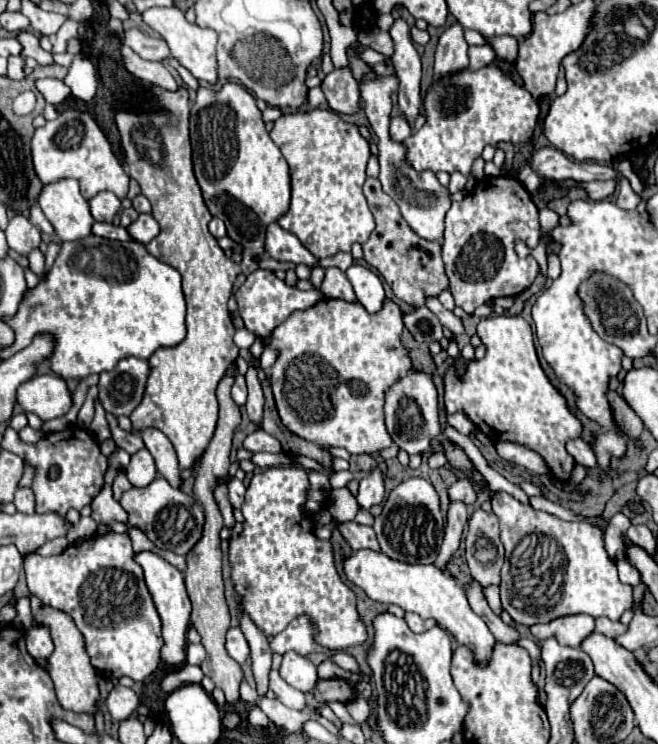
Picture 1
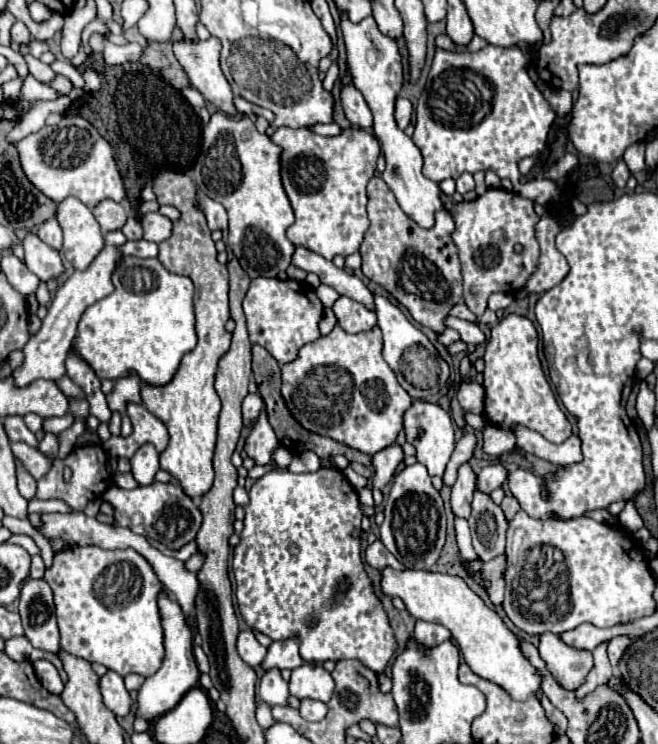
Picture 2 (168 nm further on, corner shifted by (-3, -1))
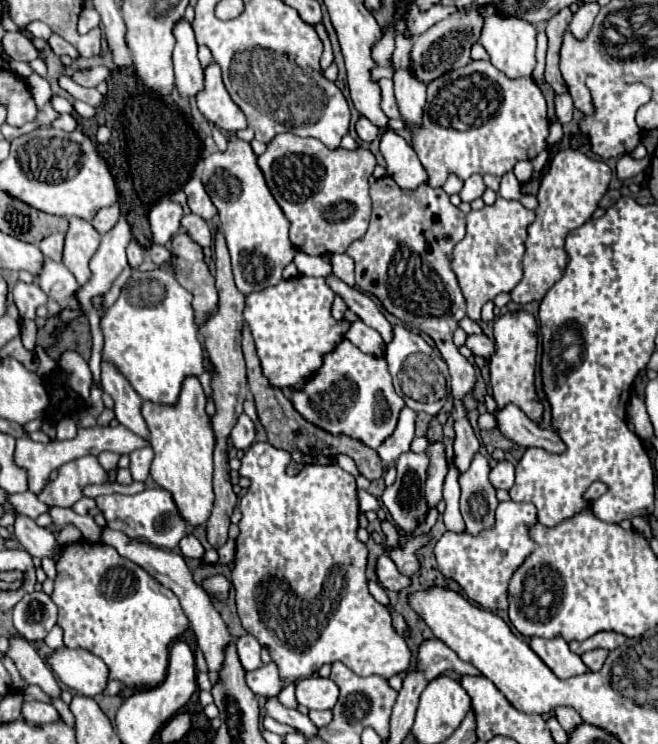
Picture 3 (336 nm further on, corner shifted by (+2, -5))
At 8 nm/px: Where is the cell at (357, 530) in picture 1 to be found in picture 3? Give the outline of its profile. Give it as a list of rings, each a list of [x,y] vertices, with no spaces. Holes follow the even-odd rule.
[[[387,555],[379,557],[379,561],[377,561],[377,577],[379,577],[379,581],[381,581],[381,585],[385,589],[395,591],[395,593],[399,593],[401,589],[405,589],[405,587],[411,585],[411,579],[405,577],[405,575],[401,575],[397,571],[395,563]]]

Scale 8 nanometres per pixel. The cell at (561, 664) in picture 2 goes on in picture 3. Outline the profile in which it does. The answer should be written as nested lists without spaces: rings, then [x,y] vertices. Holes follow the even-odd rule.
[[[531,637],[529,645],[559,679],[567,679],[567,677],[581,675],[581,673],[589,671],[585,667],[585,663],[581,661],[581,657],[575,655],[569,649],[567,641],[561,639],[561,637],[553,637],[553,639]]]

